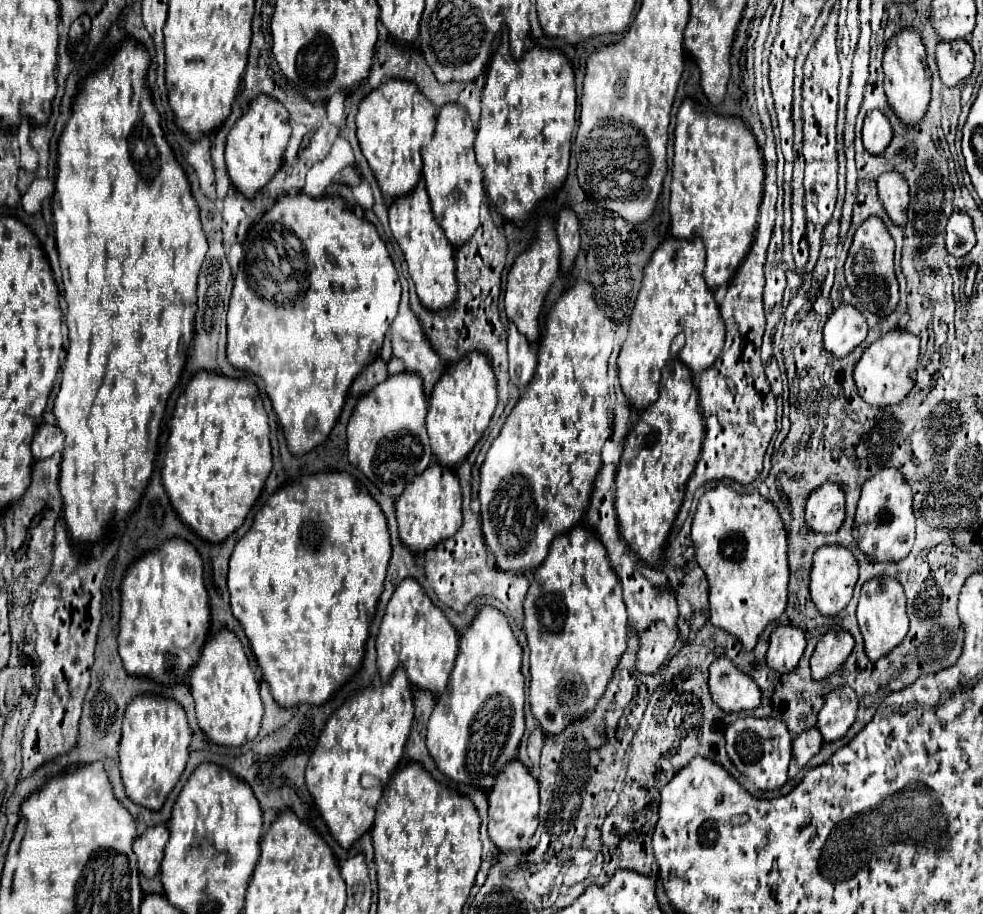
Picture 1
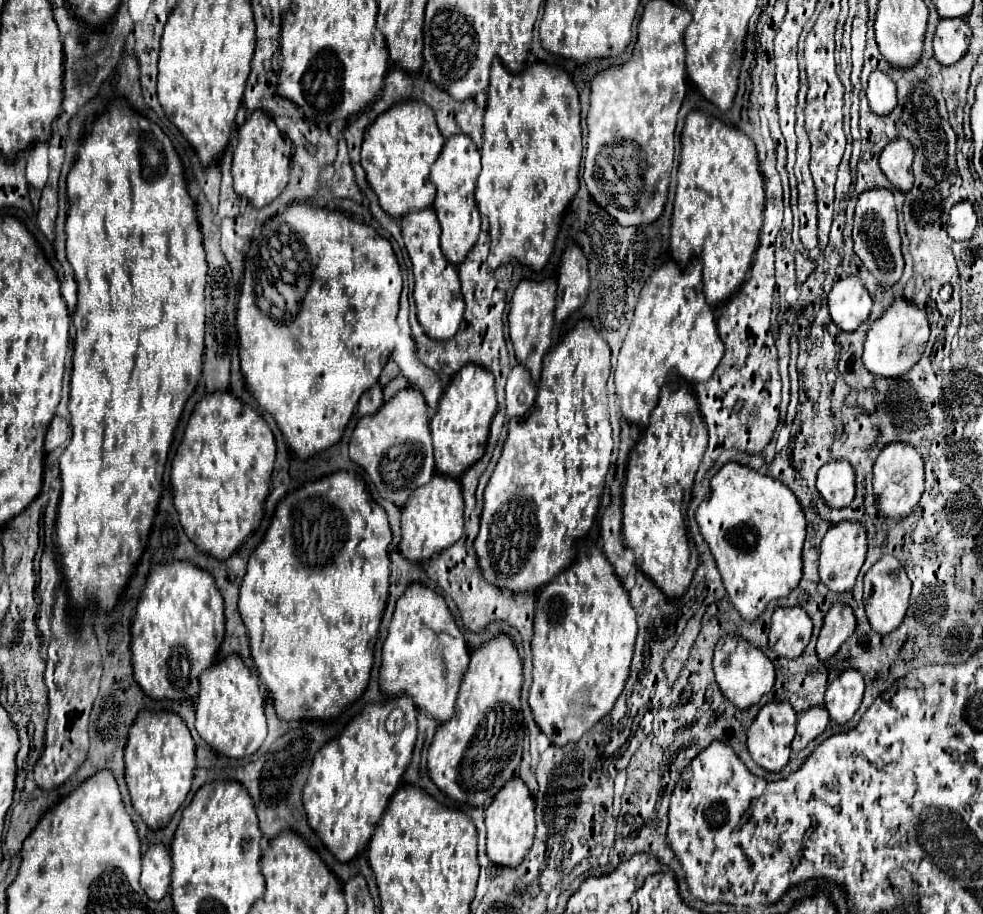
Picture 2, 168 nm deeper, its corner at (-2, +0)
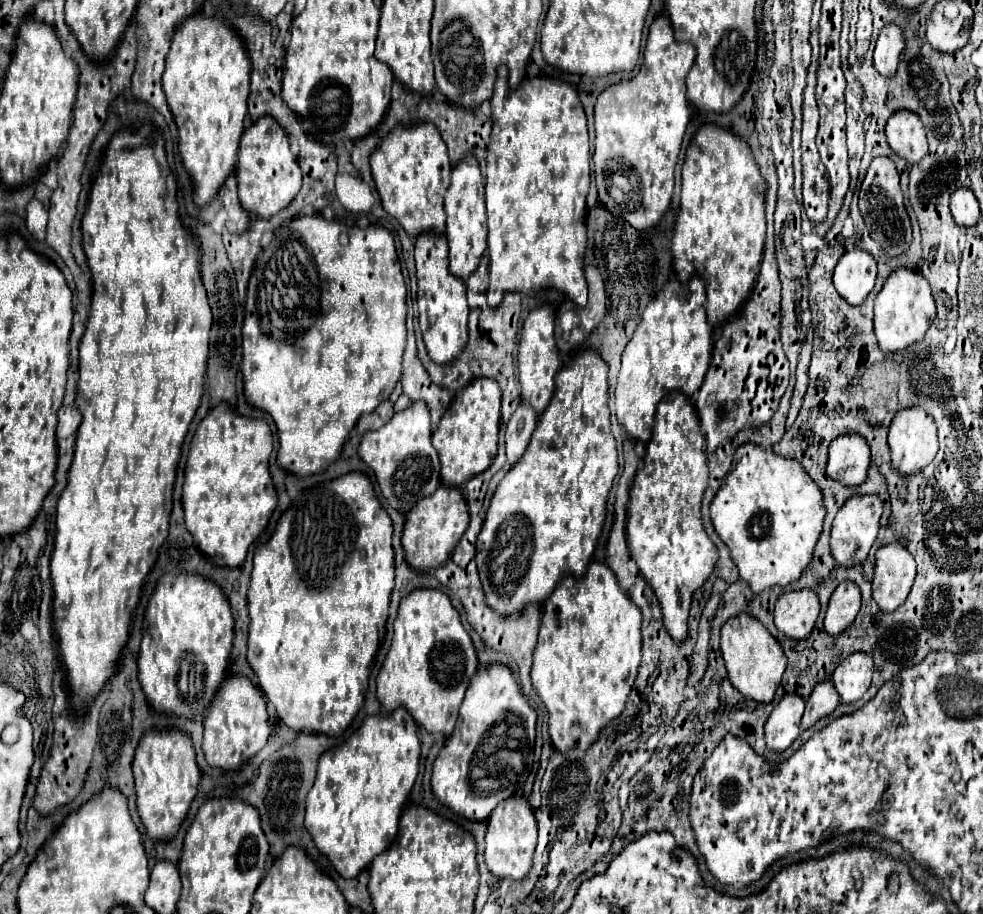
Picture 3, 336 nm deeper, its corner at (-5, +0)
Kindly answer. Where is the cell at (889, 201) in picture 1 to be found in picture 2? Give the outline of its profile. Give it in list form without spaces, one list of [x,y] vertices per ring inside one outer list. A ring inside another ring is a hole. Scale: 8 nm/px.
[[[895,138],[891,140],[881,156],[879,156],[879,166],[891,180],[891,184],[901,190],[909,192],[913,186],[913,172],[911,172],[911,162],[913,162],[913,146],[905,138]]]

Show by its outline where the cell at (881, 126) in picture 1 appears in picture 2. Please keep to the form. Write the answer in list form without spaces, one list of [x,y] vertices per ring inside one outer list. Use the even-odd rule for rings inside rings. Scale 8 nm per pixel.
[[[875,70],[869,76],[869,88],[867,88],[867,98],[869,106],[877,114],[891,112],[897,104],[897,86],[895,80],[889,78],[887,72]]]

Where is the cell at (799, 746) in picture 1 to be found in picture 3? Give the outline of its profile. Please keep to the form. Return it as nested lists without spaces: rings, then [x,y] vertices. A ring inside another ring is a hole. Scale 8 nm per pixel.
[[[832,682],[818,684],[806,702],[806,712],[800,724],[802,730],[808,730],[818,720],[830,716],[838,704],[840,704],[840,696],[836,694],[836,688],[832,686]]]

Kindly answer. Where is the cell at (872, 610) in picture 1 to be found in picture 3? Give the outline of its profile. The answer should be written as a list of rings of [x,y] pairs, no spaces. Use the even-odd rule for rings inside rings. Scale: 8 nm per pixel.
[[[890,542],[876,552],[872,598],[882,612],[894,612],[910,594],[916,562],[900,542]]]

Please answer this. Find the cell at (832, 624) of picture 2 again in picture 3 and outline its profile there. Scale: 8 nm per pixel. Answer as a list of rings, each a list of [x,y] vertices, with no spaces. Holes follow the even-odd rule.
[[[844,582],[840,584],[828,604],[828,612],[824,618],[824,630],[832,638],[848,630],[858,616],[860,610],[860,590],[854,582]]]

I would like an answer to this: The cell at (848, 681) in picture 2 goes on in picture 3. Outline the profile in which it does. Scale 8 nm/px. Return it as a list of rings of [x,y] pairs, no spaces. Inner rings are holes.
[[[850,654],[832,674],[832,684],[840,694],[842,704],[852,704],[860,700],[872,682],[872,658],[868,654]]]

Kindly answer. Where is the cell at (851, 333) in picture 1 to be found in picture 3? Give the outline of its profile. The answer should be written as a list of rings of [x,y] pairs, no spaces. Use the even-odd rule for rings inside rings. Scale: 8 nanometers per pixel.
[[[850,250],[834,270],[834,288],[840,298],[858,308],[866,302],[876,284],[876,260],[864,250]]]

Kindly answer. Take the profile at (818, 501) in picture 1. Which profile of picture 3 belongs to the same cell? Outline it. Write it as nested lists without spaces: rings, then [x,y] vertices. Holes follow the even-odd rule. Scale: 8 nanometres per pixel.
[[[840,436],[830,442],[828,452],[828,466],[826,474],[828,478],[856,488],[866,480],[866,470],[870,464],[870,450],[868,444],[864,444],[864,438],[860,436]]]

